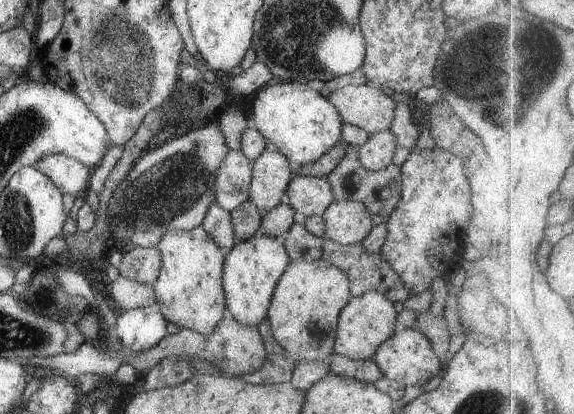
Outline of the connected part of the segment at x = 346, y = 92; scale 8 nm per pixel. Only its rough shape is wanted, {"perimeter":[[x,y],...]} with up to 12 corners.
{"perimeter":[[349,85],[327,99],[344,123],[389,129],[396,102],[379,86]]}

